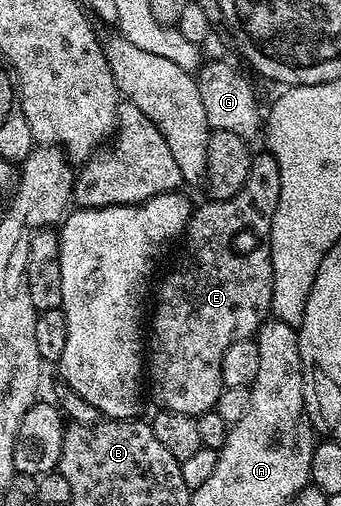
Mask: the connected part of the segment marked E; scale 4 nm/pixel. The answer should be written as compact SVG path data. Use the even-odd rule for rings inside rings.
M268 151L259 152L254 156L253 162L251 163L251 171L247 175L247 183L243 188L240 189L238 193L235 195L231 195L231 199L223 199L222 201L215 201L212 199L206 200L206 205L201 205L192 210L189 214L189 221L185 225L185 231L183 234L183 242L185 241L185 246L181 249L181 262L178 263L177 269L173 269L169 274L166 275L165 278L161 281L161 286L157 289L157 302L153 305L153 326L148 326L147 329L147 389L153 392L153 397L158 401L158 406L161 409L170 409L171 411L175 411L176 413L185 413L189 417L196 417L199 413L207 413L210 412L216 406L217 400L219 399L219 395L221 394L221 390L223 388L221 384L221 364L223 363L223 355L227 355L227 347L231 347L231 343L235 343L236 341L248 341L250 338L256 334L257 330L261 328L262 325L265 324L267 318L270 316L271 310L273 308L273 264L271 263L271 251L269 250L269 236L271 235L271 219L275 215L275 207L279 203L279 191L281 190L281 184L279 183L279 163L276 159L273 158L272 153Z

